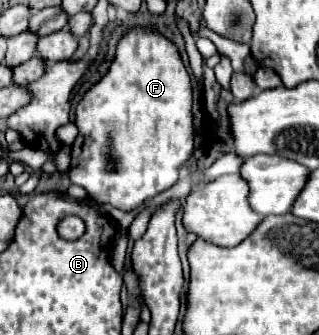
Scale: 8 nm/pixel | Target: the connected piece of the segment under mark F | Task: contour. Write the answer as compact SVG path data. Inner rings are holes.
M151 29L129 31L117 47L109 73L85 93L77 107L75 123L79 137L71 147L71 183L85 187L89 197L97 203L109 203L125 211L133 211L137 205L173 187L179 179L179 171L195 149L191 103L191 77L177 47Z

